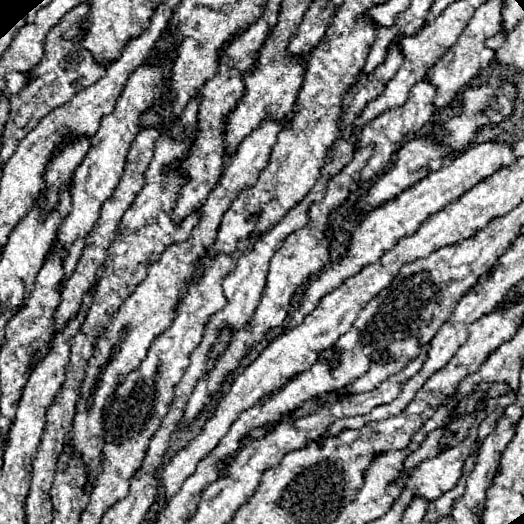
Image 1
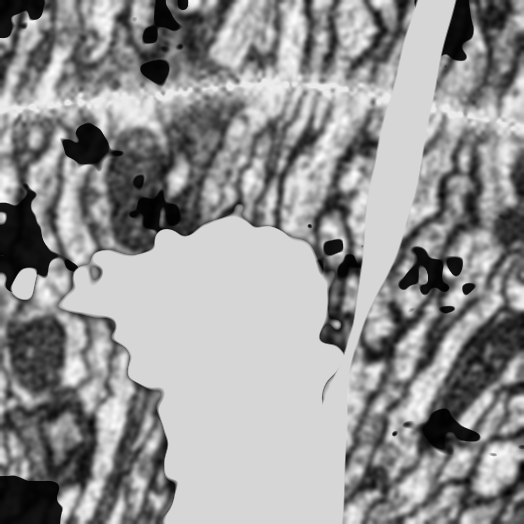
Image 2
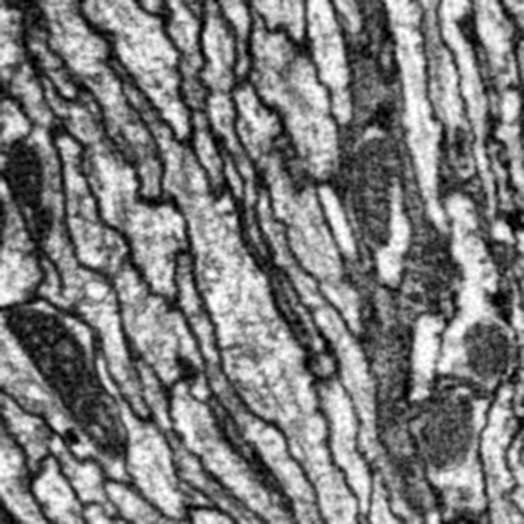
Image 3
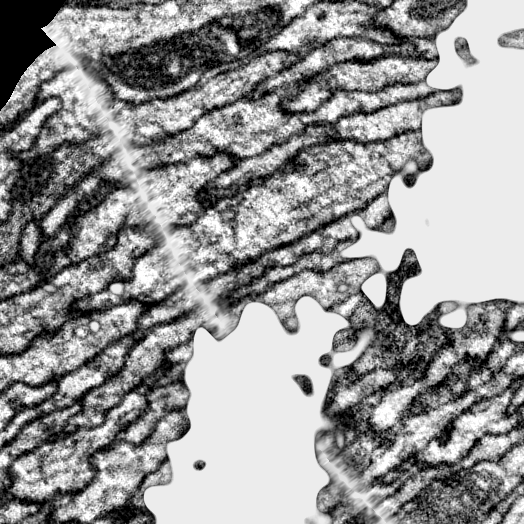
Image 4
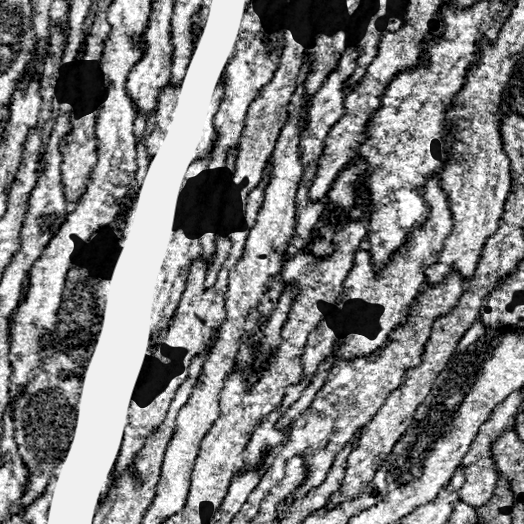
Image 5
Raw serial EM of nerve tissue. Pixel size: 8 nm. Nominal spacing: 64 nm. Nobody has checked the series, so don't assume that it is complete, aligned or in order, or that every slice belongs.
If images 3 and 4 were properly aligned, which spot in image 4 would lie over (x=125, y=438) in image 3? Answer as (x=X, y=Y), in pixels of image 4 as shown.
(x=268, y=36)

